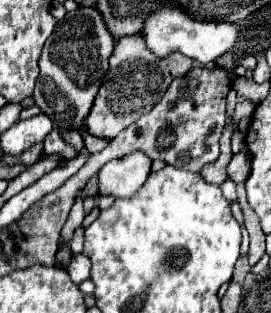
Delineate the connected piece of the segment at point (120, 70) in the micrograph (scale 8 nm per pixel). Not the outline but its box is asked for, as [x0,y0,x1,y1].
[86,36,192,140]

